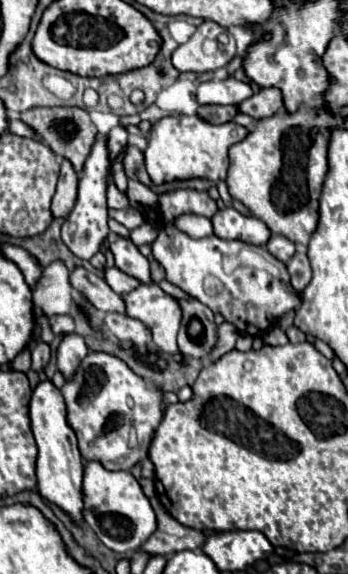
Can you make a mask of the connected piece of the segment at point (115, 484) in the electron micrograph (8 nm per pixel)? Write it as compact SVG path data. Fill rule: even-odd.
M99 461L83 465L83 521L93 533L117 553L131 553L139 549L157 529L155 511L145 497L139 481L131 471L109 471Z

